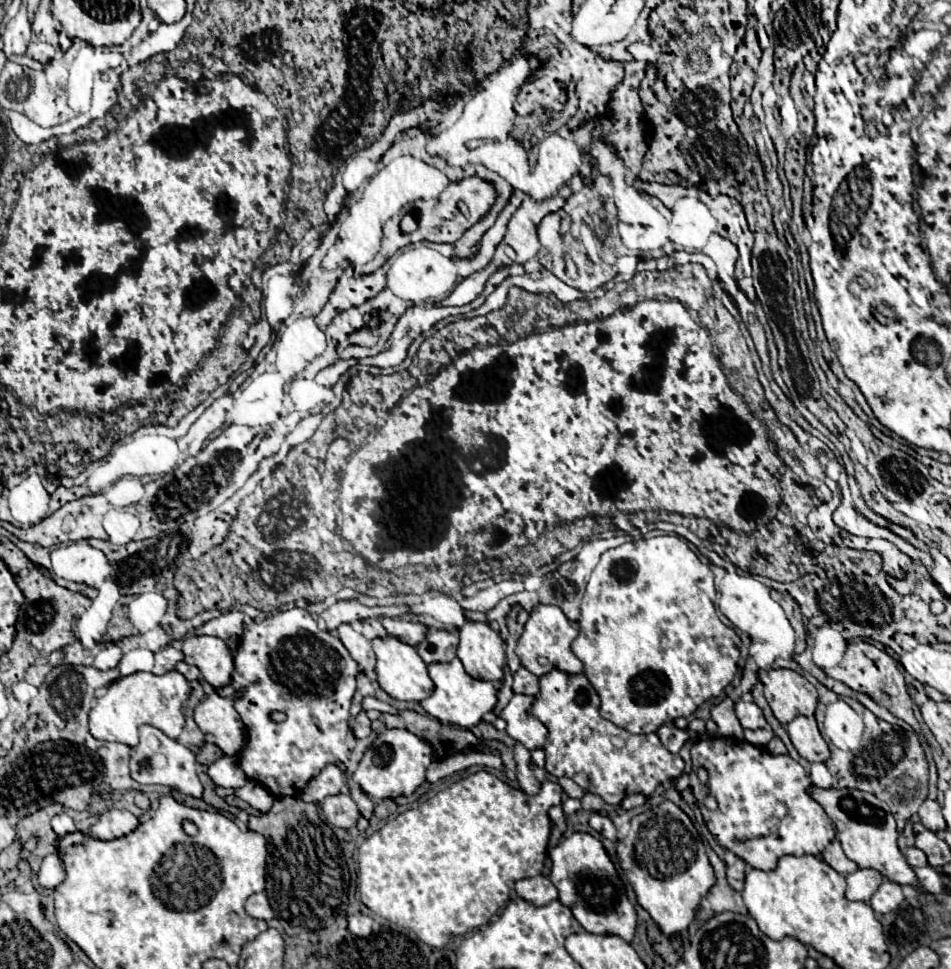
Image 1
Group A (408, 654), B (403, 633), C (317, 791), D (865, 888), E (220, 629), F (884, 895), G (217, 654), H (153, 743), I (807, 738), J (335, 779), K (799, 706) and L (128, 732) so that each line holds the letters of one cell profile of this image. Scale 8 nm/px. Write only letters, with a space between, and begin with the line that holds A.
A
B
C J
D
E
F
G
H
I
K
L

